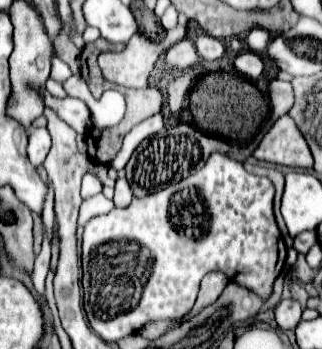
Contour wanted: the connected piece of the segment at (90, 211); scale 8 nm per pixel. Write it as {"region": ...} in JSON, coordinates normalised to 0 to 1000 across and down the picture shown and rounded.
{"region":[[[320,553],[276,564],[258,576],[252,587],[252,610],[245,610],[245,650],[258,650],[270,633],[283,633],[295,616],[320,616],[339,610],[351,599],[351,576],[332,570]]]}

